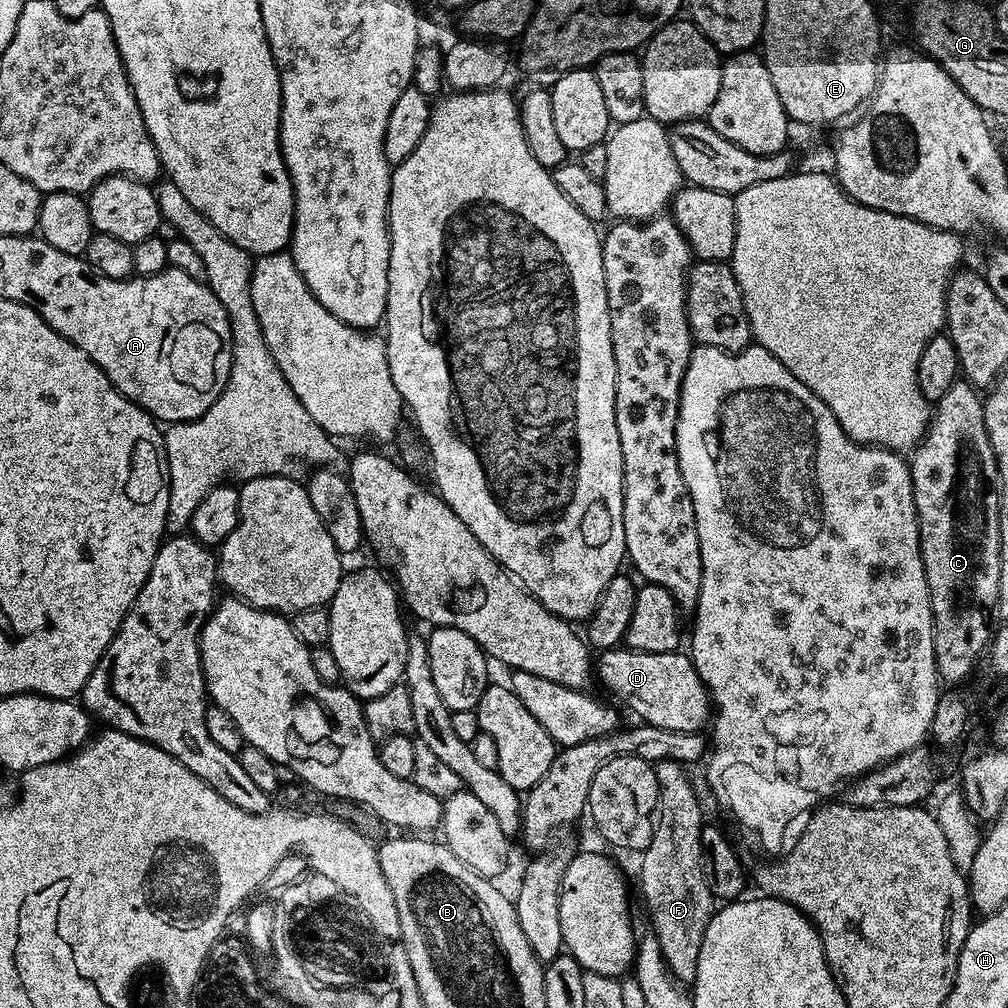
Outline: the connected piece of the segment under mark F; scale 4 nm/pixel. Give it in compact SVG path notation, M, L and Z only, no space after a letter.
M659 760L654 765L656 769L656 785L658 786L658 798L656 799L656 814L652 825L652 837L650 838L650 846L645 848L640 860L640 892L644 895L644 904L648 907L648 916L652 919L651 935L655 936L658 946L662 950L662 958L666 962L669 972L674 974L674 978L679 980L685 986L691 986L696 982L698 974L698 953L702 951L702 938L706 934L706 926L710 922L713 912L718 907L718 901L713 896L710 886L706 886L706 878L702 875L702 862L700 857L704 855L704 844L701 842L702 834L704 833L704 823L706 817L700 813L700 800L696 797L696 788L692 785L692 780L688 777L689 769L685 765L679 764L676 760Z

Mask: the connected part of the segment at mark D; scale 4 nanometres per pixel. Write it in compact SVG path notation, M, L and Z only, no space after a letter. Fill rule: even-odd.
M617 646L599 653L594 664L594 676L634 715L640 716L636 718L643 723L662 726L662 730L683 732L698 732L709 727L714 712L712 701L687 651L650 654L627 646Z

